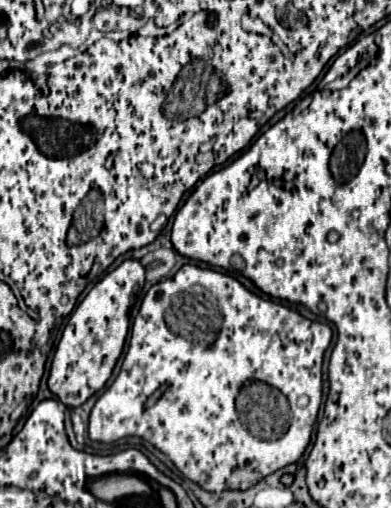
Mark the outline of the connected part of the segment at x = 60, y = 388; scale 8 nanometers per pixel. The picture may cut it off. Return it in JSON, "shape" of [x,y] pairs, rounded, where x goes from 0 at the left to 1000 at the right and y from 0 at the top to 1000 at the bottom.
{"shape":[[[322,510],[307,526],[281,533],[251,553],[235,573],[189,608],[159,667],[133,703],[123,762],[179,805],[220,793],[256,770],[286,738],[302,703],[312,699],[317,671],[332,644],[332,604],[348,565],[368,561],[368,526],[348,510]]]}

